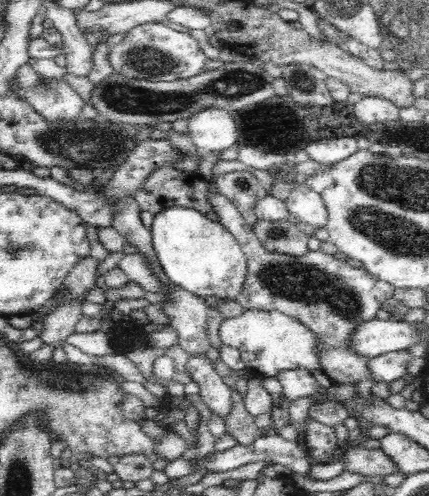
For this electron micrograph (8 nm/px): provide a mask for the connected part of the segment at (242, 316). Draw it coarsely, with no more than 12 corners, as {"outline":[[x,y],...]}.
{"outline":[[277,310],[219,326],[247,368],[268,378],[321,370],[315,334]]}

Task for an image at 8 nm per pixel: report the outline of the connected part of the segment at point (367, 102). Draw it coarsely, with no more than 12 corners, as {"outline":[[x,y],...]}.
{"outline":[[366,96],[353,106],[356,118],[370,126],[398,121],[390,100]]}

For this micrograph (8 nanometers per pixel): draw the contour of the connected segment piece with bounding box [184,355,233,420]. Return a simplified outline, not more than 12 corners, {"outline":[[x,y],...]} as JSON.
{"outline":[[190,355],[184,375],[212,414],[232,408],[232,391],[204,355]]}

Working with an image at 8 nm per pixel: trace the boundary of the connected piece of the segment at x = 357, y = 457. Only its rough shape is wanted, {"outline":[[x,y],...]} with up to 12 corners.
{"outline":[[348,446],[345,470],[364,476],[398,472],[382,449]]}

